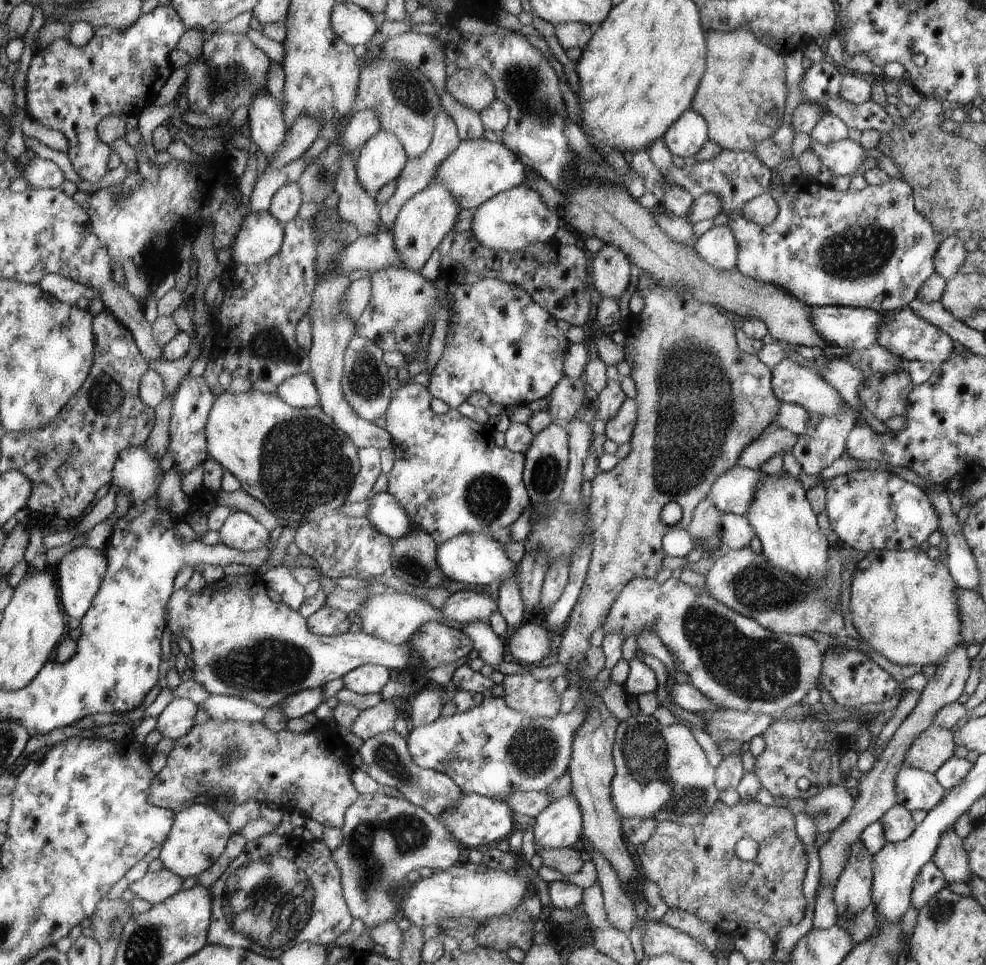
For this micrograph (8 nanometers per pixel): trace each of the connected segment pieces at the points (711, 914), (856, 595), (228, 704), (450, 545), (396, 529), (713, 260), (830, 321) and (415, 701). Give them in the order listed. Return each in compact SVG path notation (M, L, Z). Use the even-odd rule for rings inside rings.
M720 801L711 808L711 811L704 816L703 821L696 826L681 825L674 821L660 821L656 827L655 833L642 844L634 847L637 858L640 863L640 868L644 870L645 877L648 881L656 882L660 888L660 894L667 904L669 909L680 909L694 914L704 922L713 924L720 934L732 936L736 938L742 936L747 930L760 929L763 930L774 942L778 940L777 934L780 928L790 924L796 925L804 917L804 909L806 906L806 896L804 894L804 880L808 872L808 855L806 854L805 844L798 835L795 824L795 816L788 808L774 807L763 805L762 803L754 801L738 801L736 804L727 805ZM741 838L751 838L759 842L758 856L754 860L743 861L740 860L735 853L736 843Z
M920 547L906 549L905 551L873 550L865 553L864 558L855 564L852 582L850 582L850 618L852 618L852 624L858 631L858 634L860 634L860 638L862 638L866 644L869 644L872 650L876 650L876 652L879 652L884 658L887 658L895 665L918 665L921 667L929 664L937 665L947 657L947 654L952 649L955 649L955 646L958 646L964 640L961 635L961 618L959 617L957 603L958 589L959 586L952 578L948 567L942 564L939 559L929 557L927 552L922 551Z
M210 695L198 708L206 710L215 721L246 721L260 723L267 709L251 701L226 695Z
M464 533L437 546L438 568L451 581L468 586L488 586L494 580L506 580L515 575L516 563L506 556L504 545L484 533Z
M388 491L372 495L366 518L392 539L402 538L416 527L405 508Z
M728 226L712 227L696 240L693 247L708 264L717 269L730 270L736 266L739 245L736 244L735 233Z
M811 307L811 323L830 345L847 350L865 349L876 343L883 315L854 307Z
M428 683L419 693L411 698L411 724L413 728L425 727L438 720L441 716L441 688Z

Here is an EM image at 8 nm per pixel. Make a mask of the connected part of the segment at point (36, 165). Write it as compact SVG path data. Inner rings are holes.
M34 156L23 170L22 176L34 189L59 189L64 184L64 173L53 162Z

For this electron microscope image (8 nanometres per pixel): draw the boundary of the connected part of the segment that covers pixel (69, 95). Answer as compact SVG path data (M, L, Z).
M171 3L160 4L152 12L142 13L126 30L110 27L95 29L92 40L83 47L73 45L68 39L56 39L46 48L34 52L25 85L26 116L66 136L70 162L82 180L94 183L106 174L112 150L97 135L98 123L110 115L138 115L143 108L156 102L158 92L174 71L170 64L170 52L177 48L186 29L187 25Z

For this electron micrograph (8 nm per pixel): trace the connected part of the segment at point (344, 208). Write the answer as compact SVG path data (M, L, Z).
M351 153L342 156L335 191L340 194L336 206L340 219L351 222L362 236L376 234L381 225L379 205L361 185Z

